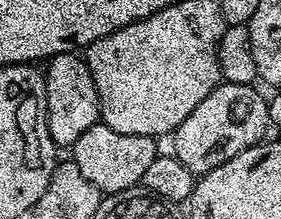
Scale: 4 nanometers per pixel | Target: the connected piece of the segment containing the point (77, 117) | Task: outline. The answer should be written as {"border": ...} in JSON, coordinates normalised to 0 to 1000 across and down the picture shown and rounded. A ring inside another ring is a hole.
{"border":[[[235,237],[185,256],[178,274],[164,279],[160,429],[167,434],[167,571],[199,680],[253,680],[274,648],[274,630],[288,630],[288,612],[302,612],[302,594],[317,594],[317,575],[356,562],[345,393],[331,393],[331,338],[317,338],[317,301],[292,251]]]}

